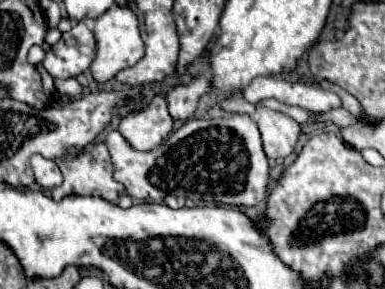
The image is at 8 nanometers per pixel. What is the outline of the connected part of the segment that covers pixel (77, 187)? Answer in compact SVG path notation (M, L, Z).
M105 144L89 146L85 152L71 160L61 160L63 184L51 190L53 200L65 196L99 196L109 202L117 202L125 188L111 180L111 160Z

